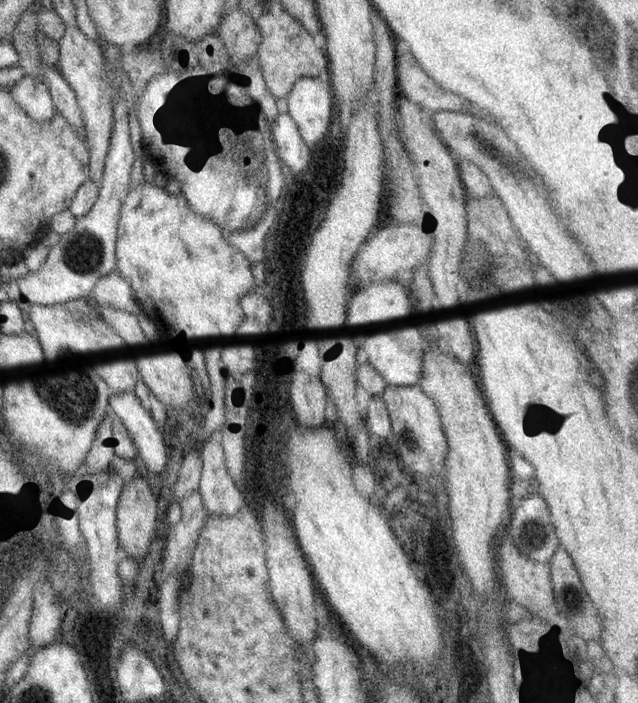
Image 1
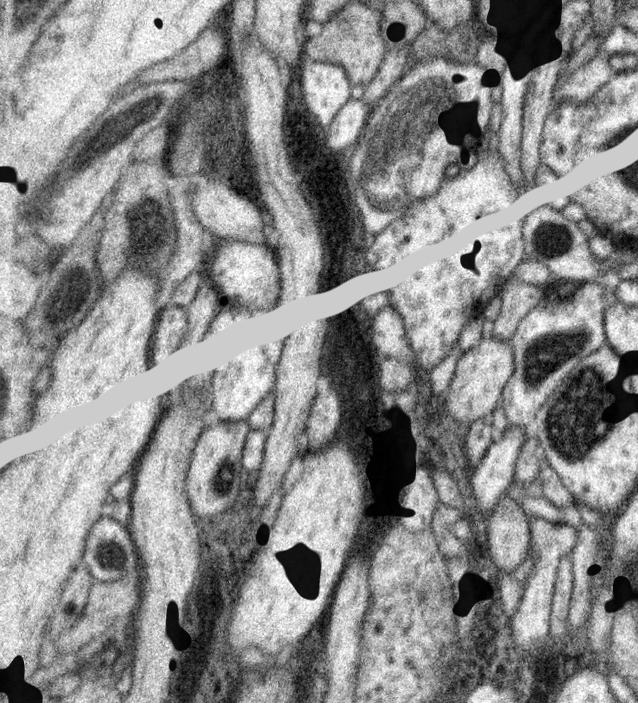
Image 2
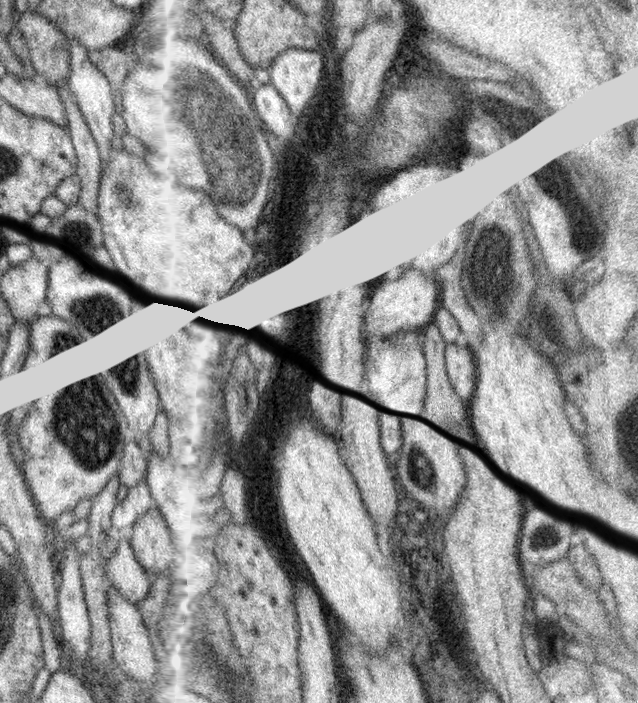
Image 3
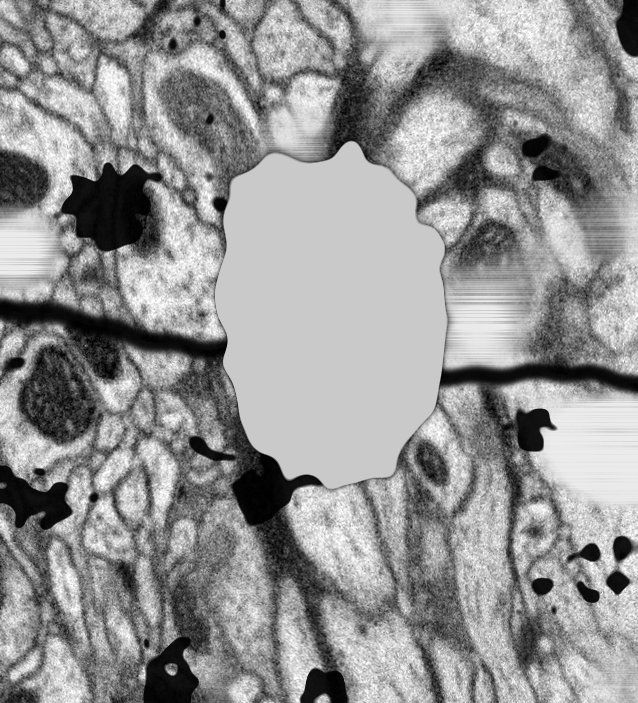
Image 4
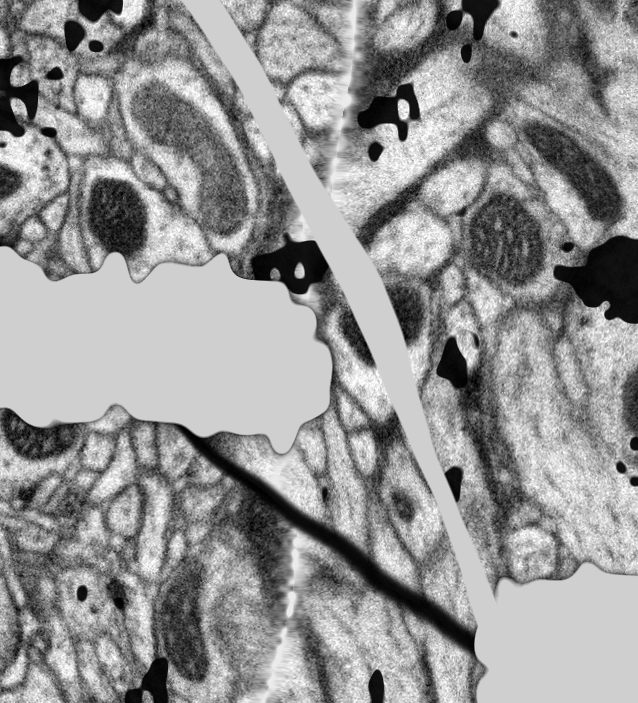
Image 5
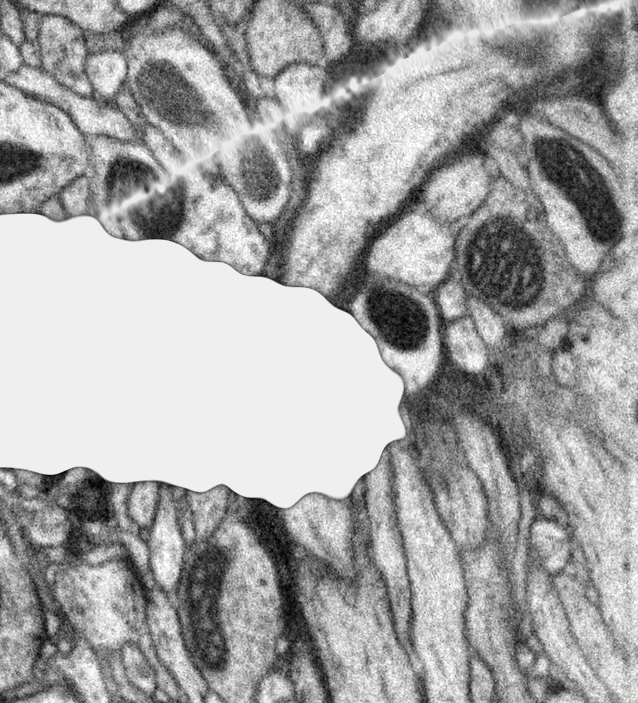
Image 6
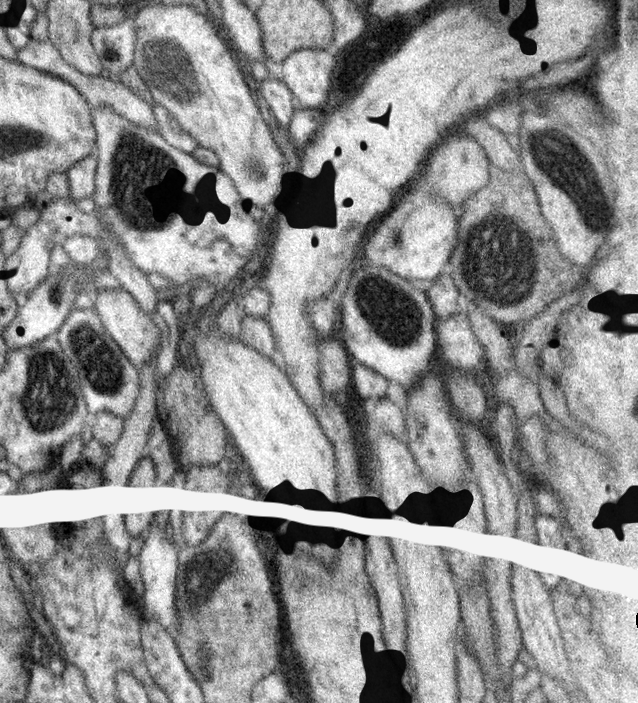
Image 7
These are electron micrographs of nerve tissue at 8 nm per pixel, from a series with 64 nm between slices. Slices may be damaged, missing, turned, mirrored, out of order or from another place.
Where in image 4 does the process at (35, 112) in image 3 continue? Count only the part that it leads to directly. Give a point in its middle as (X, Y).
(55, 94)

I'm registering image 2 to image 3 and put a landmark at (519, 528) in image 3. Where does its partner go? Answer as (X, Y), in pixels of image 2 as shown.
(134, 546)

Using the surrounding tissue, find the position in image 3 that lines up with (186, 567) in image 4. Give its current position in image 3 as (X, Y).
(209, 595)

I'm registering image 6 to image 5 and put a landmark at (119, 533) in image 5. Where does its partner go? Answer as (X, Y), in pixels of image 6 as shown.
(136, 527)

